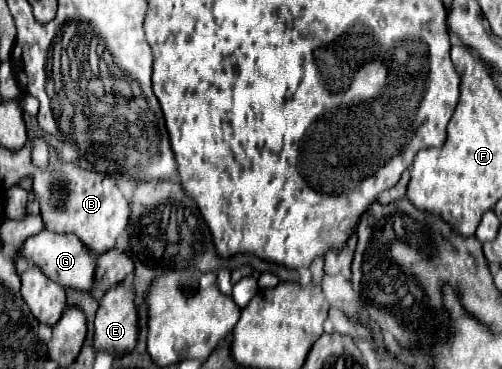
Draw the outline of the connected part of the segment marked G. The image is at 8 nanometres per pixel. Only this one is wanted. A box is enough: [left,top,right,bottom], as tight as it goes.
[16,230,96,290]

